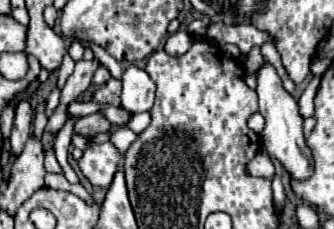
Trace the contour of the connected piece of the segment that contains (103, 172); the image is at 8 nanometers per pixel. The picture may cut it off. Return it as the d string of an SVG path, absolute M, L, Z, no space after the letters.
M105 142L87 148L83 152L83 158L79 160L79 168L93 186L107 190L111 186L119 162L121 162L121 154L117 152L117 148L111 142Z

